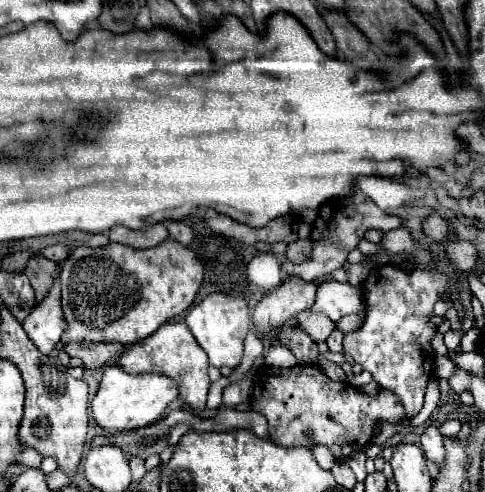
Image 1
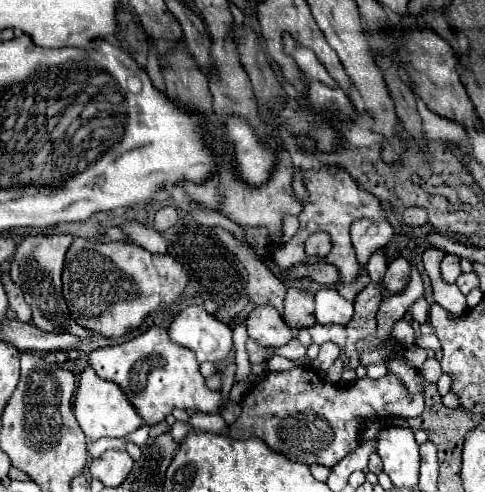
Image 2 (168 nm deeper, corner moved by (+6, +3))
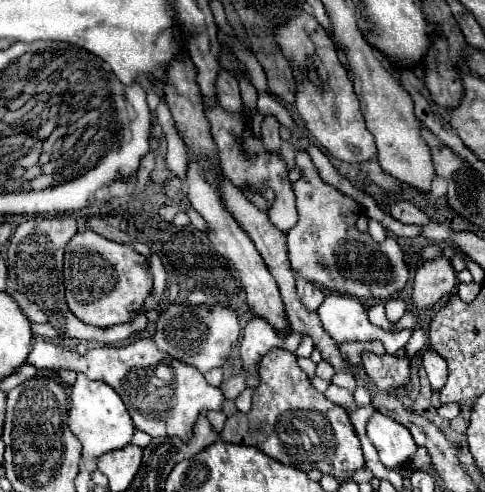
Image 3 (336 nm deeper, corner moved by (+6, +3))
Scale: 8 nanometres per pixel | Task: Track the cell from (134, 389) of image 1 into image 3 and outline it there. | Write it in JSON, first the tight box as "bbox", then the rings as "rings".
{"bbox":[68,373,134,457],"rings":[[[78,373],[78,379],[72,385],[68,421],[70,421],[70,429],[76,433],[76,437],[82,443],[84,457],[100,457],[102,453],[122,449],[132,441],[132,433],[134,433],[134,425],[128,415],[128,409],[124,407],[116,391],[102,381],[90,381],[84,373]]]}

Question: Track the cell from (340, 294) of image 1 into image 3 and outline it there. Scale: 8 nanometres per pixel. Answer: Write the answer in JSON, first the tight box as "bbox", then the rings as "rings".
{"bbox":[316,295,384,343],"rings":[[[328,295],[316,313],[322,321],[322,327],[336,343],[370,341],[384,337],[384,329],[368,321],[366,307],[354,297]]]}

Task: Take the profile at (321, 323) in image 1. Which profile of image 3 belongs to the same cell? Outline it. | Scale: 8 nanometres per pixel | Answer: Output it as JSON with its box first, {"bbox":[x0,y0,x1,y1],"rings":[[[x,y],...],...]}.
{"bbox":[296,277,324,313],"rings":[[[300,277],[296,279],[296,289],[298,289],[298,297],[302,301],[302,305],[306,305],[306,309],[310,313],[314,313],[318,309],[318,305],[324,301],[324,293],[320,291],[318,285],[302,281]]]}

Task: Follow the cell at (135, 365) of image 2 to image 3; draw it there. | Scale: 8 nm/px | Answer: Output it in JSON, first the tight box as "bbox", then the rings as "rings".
{"bbox":[26,337,224,441],"rings":[[[150,337],[118,349],[96,347],[82,357],[76,351],[68,351],[50,341],[38,339],[26,361],[36,365],[38,369],[56,371],[60,367],[66,367],[74,369],[76,373],[82,371],[90,379],[108,383],[130,411],[134,427],[148,433],[150,437],[178,435],[182,441],[188,441],[188,435],[192,433],[192,425],[200,411],[222,409],[224,403],[224,393],[220,387],[208,385],[204,375],[196,367],[184,365],[182,361],[162,353]]]}

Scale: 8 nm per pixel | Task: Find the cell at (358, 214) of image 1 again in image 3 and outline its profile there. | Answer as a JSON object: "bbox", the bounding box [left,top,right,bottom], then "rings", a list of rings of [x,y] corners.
{"bbox":[286,149,408,299],"rings":[[[304,149],[298,151],[296,165],[302,171],[300,179],[292,183],[298,223],[286,233],[294,275],[358,299],[388,299],[402,291],[408,281],[408,267],[400,245],[394,239],[376,243],[368,233],[360,233],[356,229],[358,201],[328,185]]]}

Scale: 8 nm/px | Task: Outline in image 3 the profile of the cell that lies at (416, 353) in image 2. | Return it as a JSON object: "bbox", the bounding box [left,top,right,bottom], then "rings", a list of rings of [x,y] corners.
{"bbox":[362,353,410,391],"rings":[[[364,353],[362,355],[364,369],[372,381],[374,387],[386,391],[394,389],[394,385],[402,385],[402,381],[410,379],[410,359],[406,357],[394,357],[388,353],[374,355]]]}

